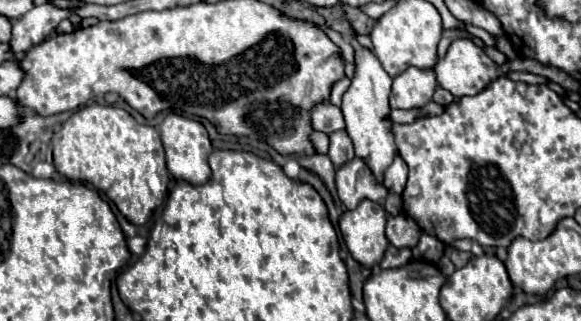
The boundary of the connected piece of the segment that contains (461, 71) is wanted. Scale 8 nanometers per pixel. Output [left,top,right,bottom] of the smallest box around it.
[434,38,502,98]

